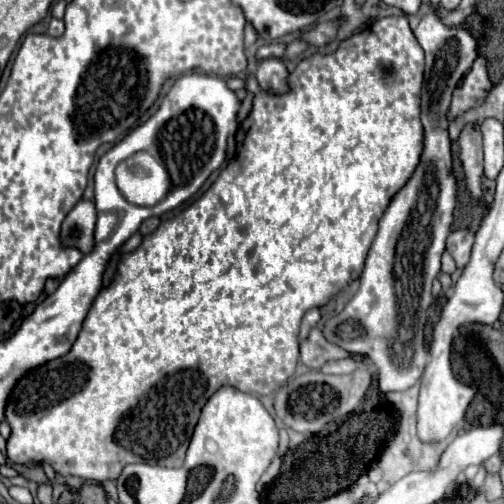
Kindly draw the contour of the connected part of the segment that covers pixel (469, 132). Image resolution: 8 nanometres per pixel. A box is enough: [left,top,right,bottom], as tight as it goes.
[460,124,484,200]

